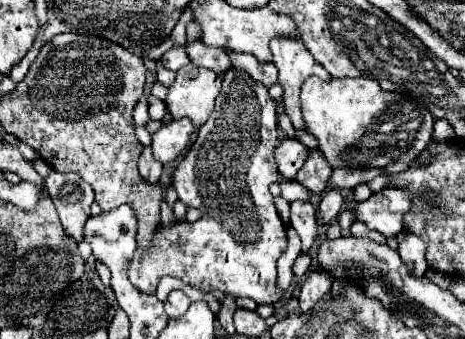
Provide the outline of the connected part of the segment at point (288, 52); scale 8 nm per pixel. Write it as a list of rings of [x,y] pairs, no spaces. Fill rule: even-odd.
[[[276,37],[270,43],[272,55],[274,55],[274,65],[278,67],[278,83],[284,87],[284,109],[286,115],[292,119],[294,129],[306,131],[302,113],[300,113],[300,87],[302,83],[316,75],[322,81],[330,81],[332,75],[320,65],[316,63],[316,59],[310,55],[310,51],[304,47],[304,43],[300,39],[292,39],[292,37]]]

